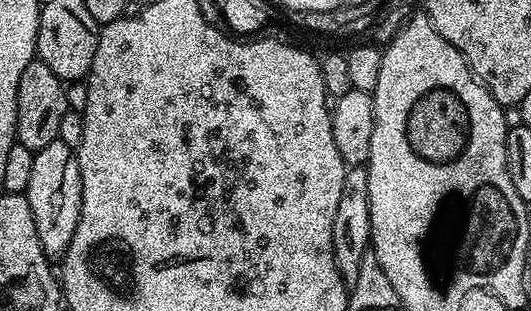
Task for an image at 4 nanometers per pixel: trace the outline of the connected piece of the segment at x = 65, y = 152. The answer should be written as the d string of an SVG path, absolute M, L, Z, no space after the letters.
M54 141L36 152L31 185L27 185L24 195L29 198L31 217L35 217L39 245L50 257L64 256L81 216L81 174L75 151L60 141Z

